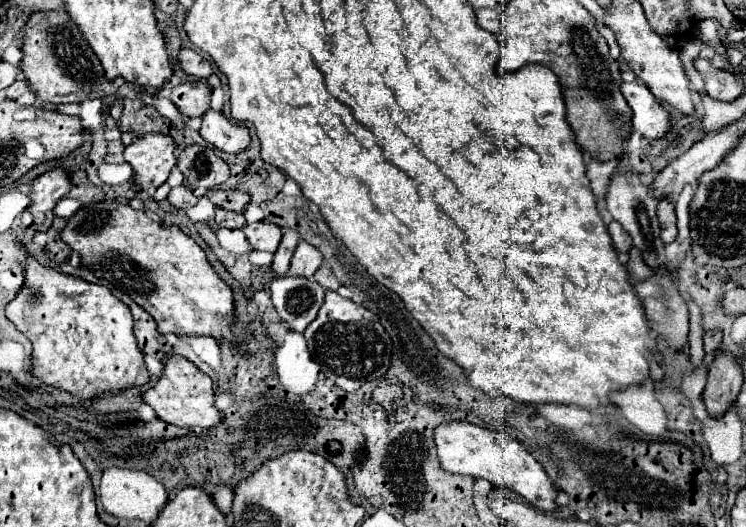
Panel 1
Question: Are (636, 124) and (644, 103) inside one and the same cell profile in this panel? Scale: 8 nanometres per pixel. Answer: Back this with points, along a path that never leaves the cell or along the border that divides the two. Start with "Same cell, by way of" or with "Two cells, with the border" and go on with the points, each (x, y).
Same cell, by way of (643, 114)

